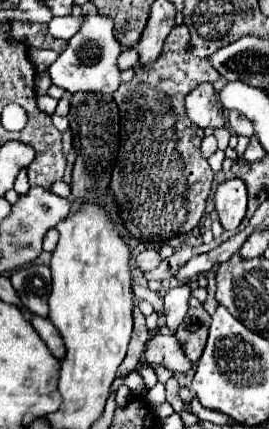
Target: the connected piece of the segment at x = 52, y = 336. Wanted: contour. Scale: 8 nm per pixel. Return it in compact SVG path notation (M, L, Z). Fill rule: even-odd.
M31 316L29 320L31 320L33 328L37 330L37 334L43 338L43 342L49 346L49 350L53 352L53 356L59 358L59 360L63 360L63 356L65 356L67 350L65 350L63 338L59 336L59 330L51 324L51 320L49 318L39 318L39 316Z

